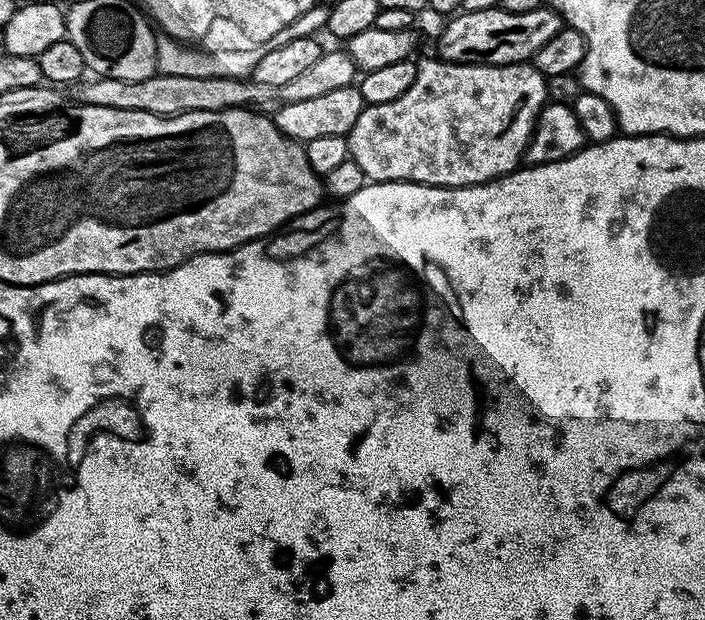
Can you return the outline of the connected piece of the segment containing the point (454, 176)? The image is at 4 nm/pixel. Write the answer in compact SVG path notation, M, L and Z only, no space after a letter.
M431 58L432 60L420 60L416 66L414 86L394 98L394 102L382 102L381 104L369 104L358 114L358 122L354 122L352 129L348 131L348 154L350 159L362 166L365 177L372 182L407 182L409 184L435 184L438 188L469 188L471 184L487 184L500 177L515 172L521 167L522 157L532 141L532 132L536 128L536 119L540 117L548 97L549 81L533 68L531 63L522 64L448 64L445 60Z

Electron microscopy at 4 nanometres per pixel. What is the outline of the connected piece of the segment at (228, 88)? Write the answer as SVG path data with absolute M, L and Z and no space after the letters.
M324 50L321 51L318 62L313 62L302 74L298 74L292 81L286 82L286 86L267 88L257 84L251 78L188 78L185 75L166 74L161 76L157 74L150 78L142 78L138 82L109 76L92 78L89 84L81 83L75 91L77 90L77 101L80 104L110 106L114 110L142 110L159 116L177 116L183 112L254 106L263 100L279 100L281 104L302 102L309 98L319 98L321 94L326 94L329 90L342 90L342 86L353 86L357 76L358 69L348 57L347 51L328 52L328 50Z

